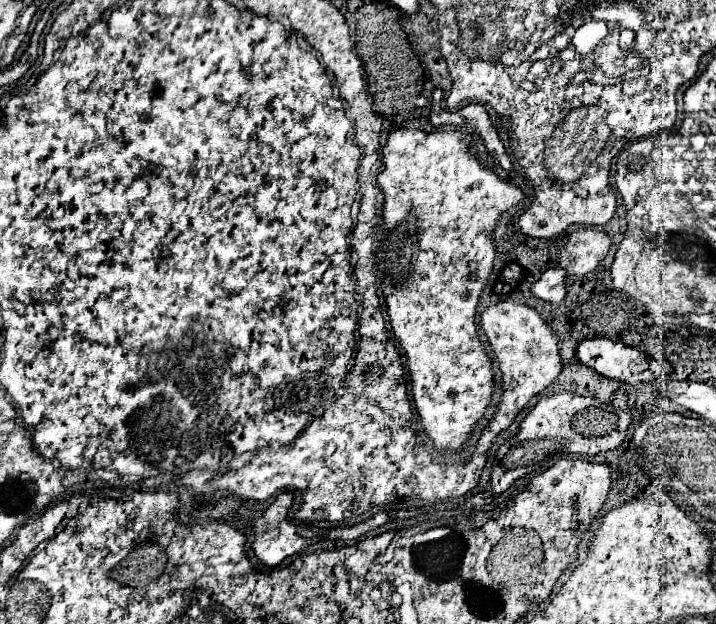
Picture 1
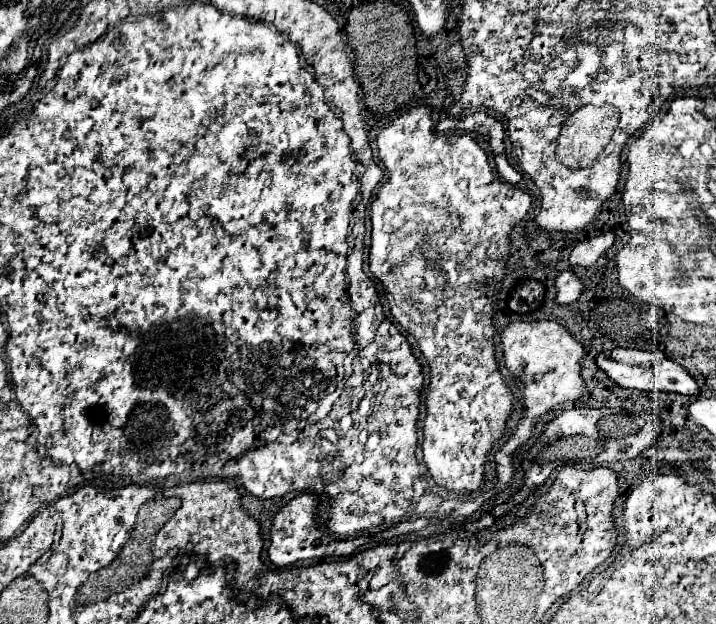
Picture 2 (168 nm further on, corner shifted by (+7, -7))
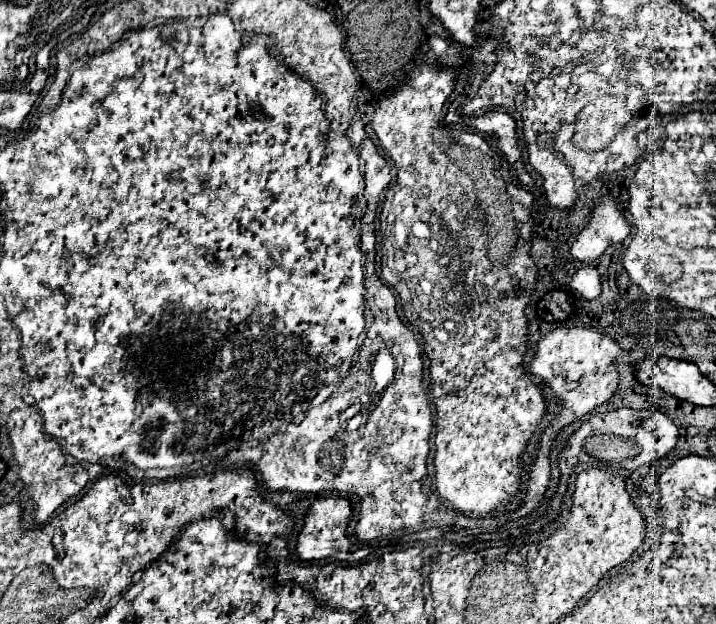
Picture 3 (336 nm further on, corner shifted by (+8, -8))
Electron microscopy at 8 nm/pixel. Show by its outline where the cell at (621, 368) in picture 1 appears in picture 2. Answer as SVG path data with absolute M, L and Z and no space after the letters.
M616 348L612 352L602 352L596 358L596 364L622 388L662 390L662 392L676 392L676 394L684 394L684 396L698 396L700 394L700 386L688 374L688 370L684 366L672 362L662 350L642 352L642 350L630 350L630 348Z

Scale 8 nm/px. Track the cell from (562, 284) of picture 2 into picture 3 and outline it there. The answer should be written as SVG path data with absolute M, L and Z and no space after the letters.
M581 267L569 283L571 291L581 299L595 299L601 293L601 277L595 267Z

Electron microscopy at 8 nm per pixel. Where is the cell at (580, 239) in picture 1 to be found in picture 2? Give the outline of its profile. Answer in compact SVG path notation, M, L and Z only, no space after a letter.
M600 234L600 236L594 236L590 240L584 240L580 242L572 254L570 254L570 264L572 266L582 266L582 268L588 268L592 266L602 252L606 252L610 246L614 244L614 234Z

